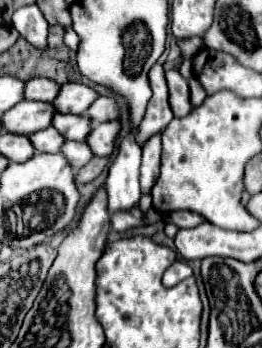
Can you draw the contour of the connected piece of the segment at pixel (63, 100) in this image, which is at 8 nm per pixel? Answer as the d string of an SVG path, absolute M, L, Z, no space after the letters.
M65 83L57 95L57 99L53 101L53 105L57 107L59 113L73 113L73 115L81 115L85 113L91 103L99 97L99 93L87 85L81 83Z

